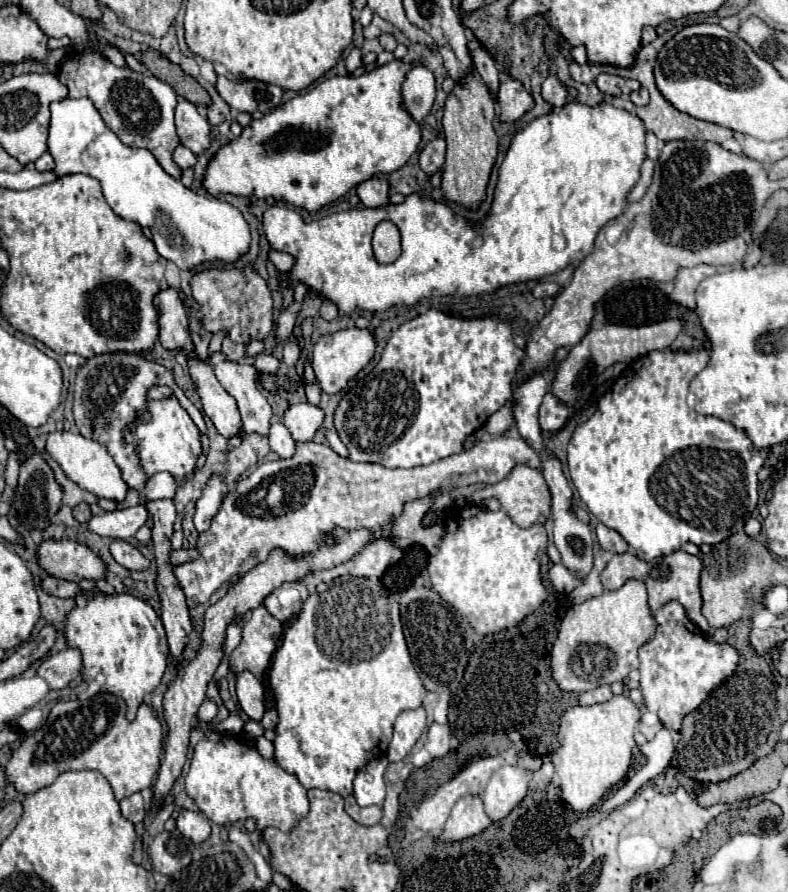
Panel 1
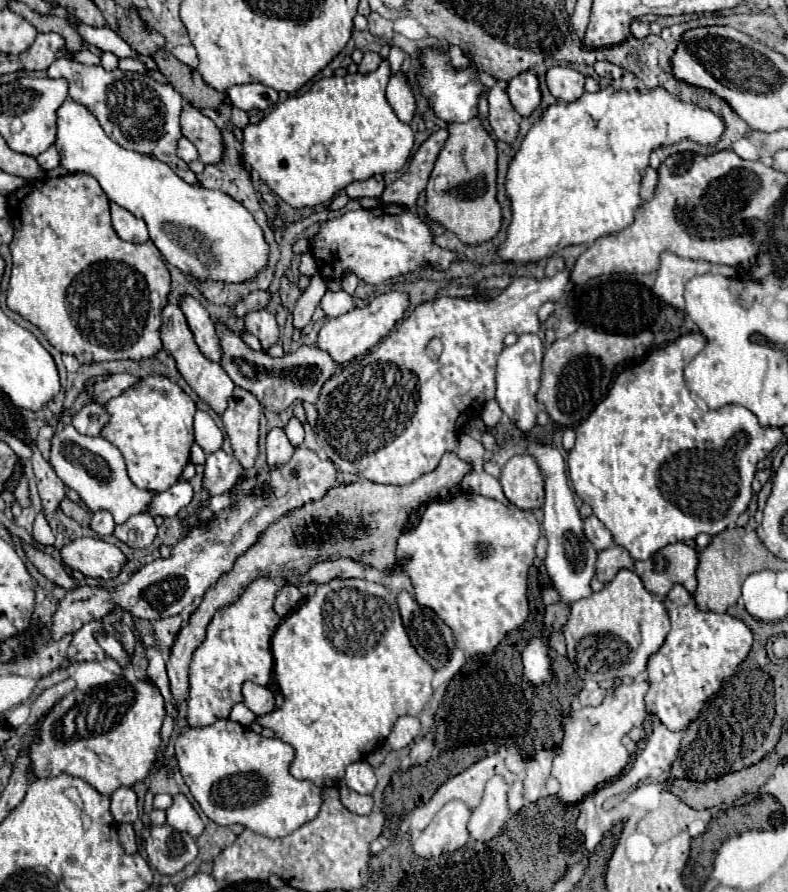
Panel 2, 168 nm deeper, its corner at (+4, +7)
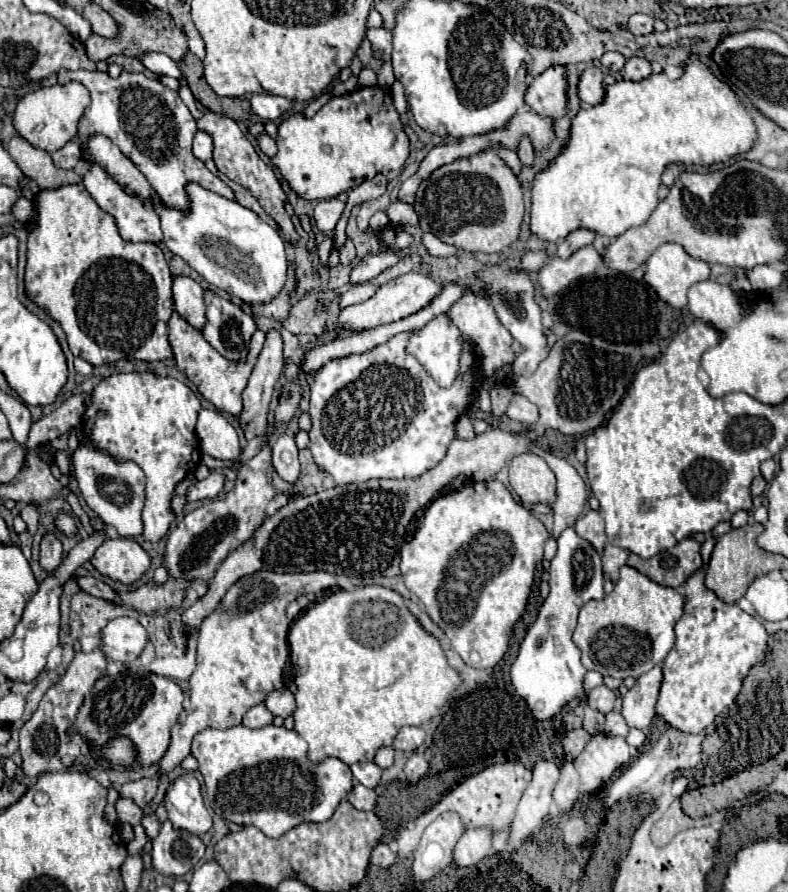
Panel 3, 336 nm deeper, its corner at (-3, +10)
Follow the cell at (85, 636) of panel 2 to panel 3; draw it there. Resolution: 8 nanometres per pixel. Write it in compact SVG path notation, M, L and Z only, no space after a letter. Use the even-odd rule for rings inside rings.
M132 617L112 619L100 637L100 645L110 661L130 663L134 661L148 643L148 631Z

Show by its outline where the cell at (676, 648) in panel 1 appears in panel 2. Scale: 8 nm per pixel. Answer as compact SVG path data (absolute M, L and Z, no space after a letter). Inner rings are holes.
M673 586L663 604L671 618L671 630L663 646L649 656L649 690L645 694L645 704L647 712L655 714L669 730L681 732L693 718L697 718L707 698L719 690L721 682L745 660L753 644L753 634L739 618L701 612L683 586Z

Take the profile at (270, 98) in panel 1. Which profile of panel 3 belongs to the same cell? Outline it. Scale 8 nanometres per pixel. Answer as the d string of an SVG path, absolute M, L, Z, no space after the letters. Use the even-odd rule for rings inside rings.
M252 95L250 103L262 121L278 121L292 111L292 101L276 95Z

